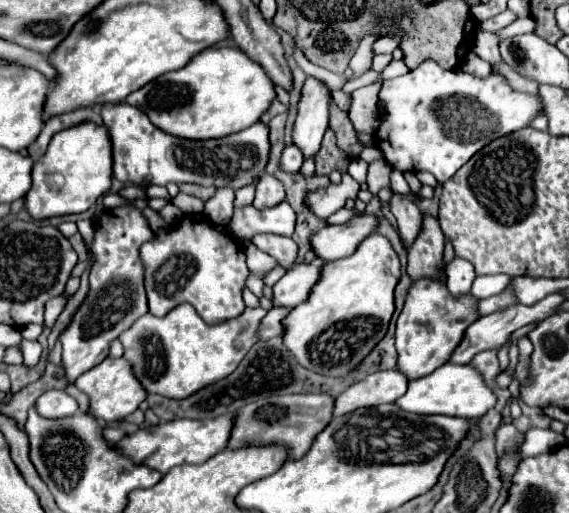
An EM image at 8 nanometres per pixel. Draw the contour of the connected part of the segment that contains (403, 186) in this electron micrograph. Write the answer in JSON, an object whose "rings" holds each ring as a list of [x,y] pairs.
{"rings":[[[392,170],[392,192],[410,194],[410,186],[408,186],[408,182],[404,180],[404,174],[398,172],[398,170]]]}

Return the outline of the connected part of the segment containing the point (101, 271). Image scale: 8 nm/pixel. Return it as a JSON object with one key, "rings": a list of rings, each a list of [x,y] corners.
{"rings":[[[118,206],[94,224],[96,234],[90,252],[96,256],[96,264],[90,270],[90,292],[82,302],[80,310],[72,318],[70,326],[62,332],[62,368],[68,384],[74,384],[80,374],[100,364],[108,356],[110,342],[118,338],[138,316],[148,312],[142,262],[138,248],[154,236],[146,218],[132,206]]]}

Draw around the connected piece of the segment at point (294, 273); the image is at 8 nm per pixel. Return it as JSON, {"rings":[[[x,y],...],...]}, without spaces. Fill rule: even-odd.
{"rings":[[[314,260],[312,264],[296,264],[290,272],[286,272],[272,288],[272,306],[274,308],[294,308],[302,300],[306,300],[310,288],[320,276],[324,260]]]}

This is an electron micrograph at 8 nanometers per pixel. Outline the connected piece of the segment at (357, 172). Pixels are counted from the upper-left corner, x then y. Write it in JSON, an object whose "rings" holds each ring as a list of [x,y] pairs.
{"rings":[[[354,158],[352,162],[350,162],[350,168],[348,168],[348,174],[354,178],[354,180],[358,180],[360,184],[362,184],[362,188],[366,190],[368,186],[366,186],[366,174],[368,174],[368,162],[364,162],[362,158]]]}

